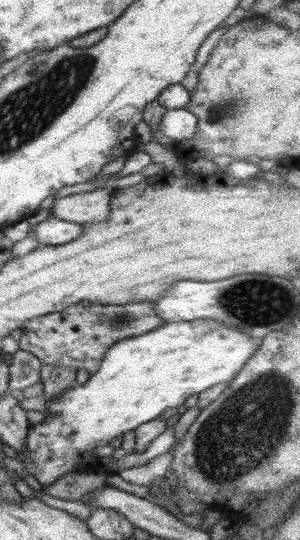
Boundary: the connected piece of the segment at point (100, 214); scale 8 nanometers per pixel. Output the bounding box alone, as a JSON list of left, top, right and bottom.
[53,187,112,225]

